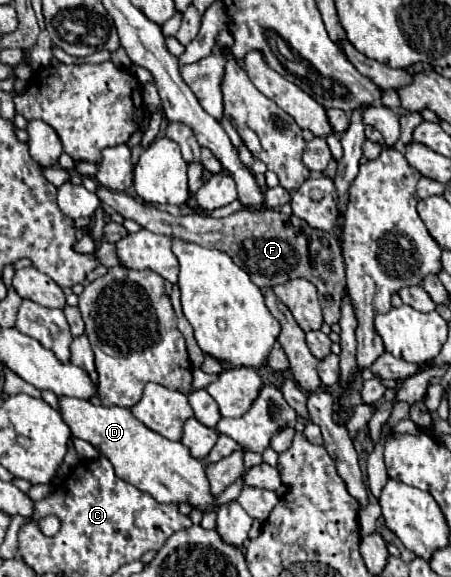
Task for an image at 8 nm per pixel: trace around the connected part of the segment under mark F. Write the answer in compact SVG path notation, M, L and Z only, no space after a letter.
M97 187L97 197L101 199L103 205L123 215L123 219L131 219L151 233L161 233L167 237L177 235L181 239L199 243L203 247L225 251L243 271L251 275L251 281L259 285L261 289L275 287L293 277L309 279L319 291L325 323L333 325L339 321L341 317L339 303L341 303L343 289L345 289L345 265L343 265L341 247L335 241L335 235L331 235L329 231L313 229L301 219L293 215L283 215L281 211L275 211L275 209L269 209L269 211L265 209L261 213L251 213L243 209L223 219L211 219L211 217L201 217L201 215L175 217L175 215L169 215L167 211L149 209L143 203L135 201L131 195L121 193L121 191Z

